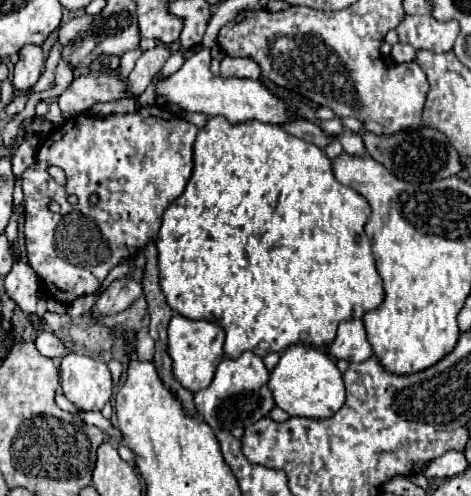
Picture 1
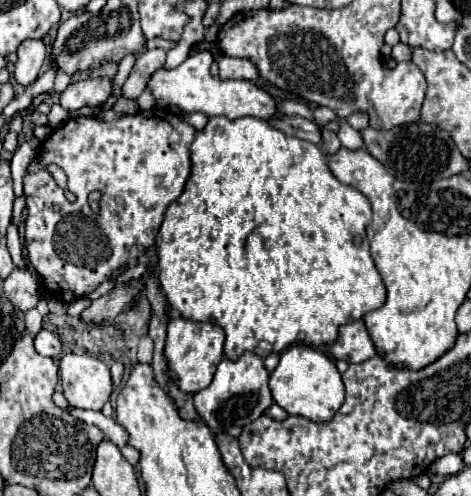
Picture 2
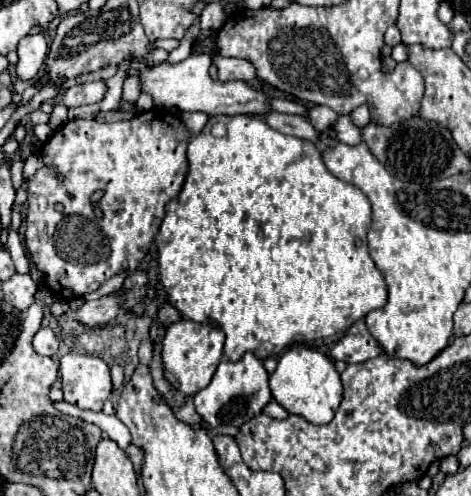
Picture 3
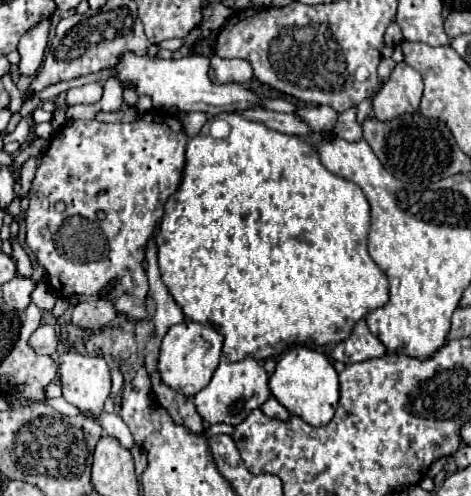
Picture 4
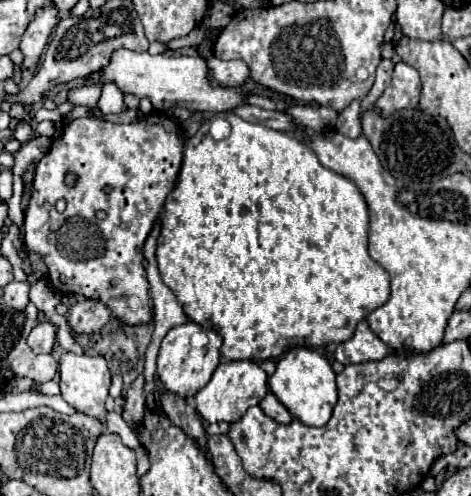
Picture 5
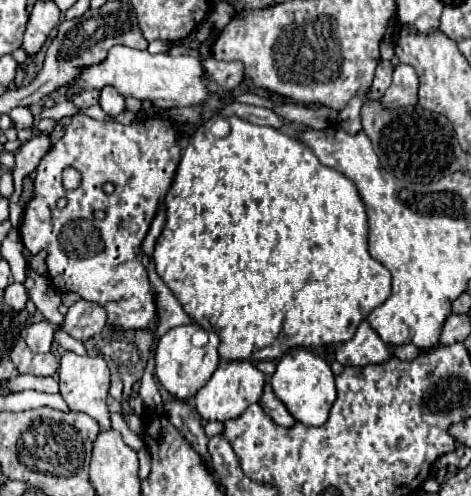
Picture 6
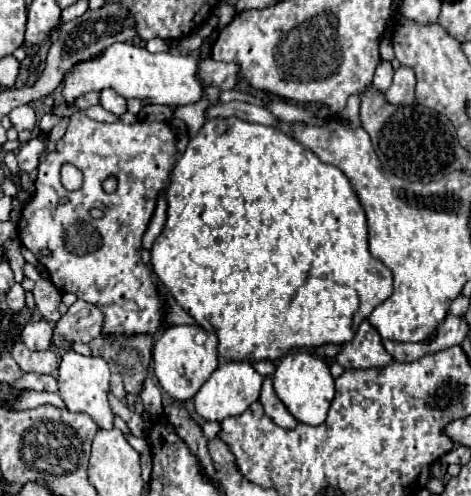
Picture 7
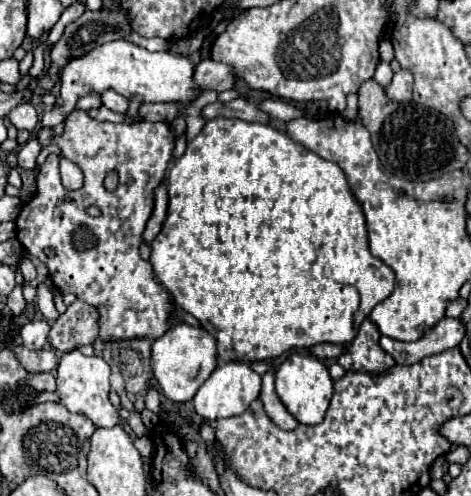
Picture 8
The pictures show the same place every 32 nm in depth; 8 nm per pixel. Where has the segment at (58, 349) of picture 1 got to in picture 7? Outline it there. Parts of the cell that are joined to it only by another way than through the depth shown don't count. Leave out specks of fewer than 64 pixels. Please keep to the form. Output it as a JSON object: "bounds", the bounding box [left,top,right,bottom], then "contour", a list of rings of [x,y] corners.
{"bounds":[22,320,54,352],"contour":[[[46,320],[32,322],[32,324],[24,326],[22,340],[30,350],[44,352],[44,350],[48,350],[52,346],[52,330],[54,330],[54,326],[50,322],[46,322]]]}

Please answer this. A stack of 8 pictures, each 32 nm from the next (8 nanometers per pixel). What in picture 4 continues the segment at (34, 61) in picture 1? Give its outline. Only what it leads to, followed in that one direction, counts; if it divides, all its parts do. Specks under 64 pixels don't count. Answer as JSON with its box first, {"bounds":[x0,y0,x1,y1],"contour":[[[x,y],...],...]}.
{"bounds":[18,20,52,76],"contour":[[[42,20],[40,24],[36,24],[30,32],[26,32],[18,44],[18,52],[20,52],[20,64],[18,64],[18,72],[20,76],[36,76],[46,48],[48,48],[48,32],[50,32],[50,22],[52,20]]]}

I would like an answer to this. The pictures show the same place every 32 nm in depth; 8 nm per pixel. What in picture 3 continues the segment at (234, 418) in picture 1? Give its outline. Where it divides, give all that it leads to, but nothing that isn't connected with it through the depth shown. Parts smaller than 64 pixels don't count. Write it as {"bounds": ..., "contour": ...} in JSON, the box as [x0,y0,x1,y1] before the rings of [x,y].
{"bounds":[194,352,272,428],"contour":[[[246,352],[238,362],[222,360],[218,364],[212,382],[194,396],[194,406],[202,420],[208,424],[208,428],[216,428],[222,424],[242,426],[258,416],[270,404],[270,400],[272,394],[268,388],[268,372],[262,366],[262,360],[256,358],[252,352]]]}

